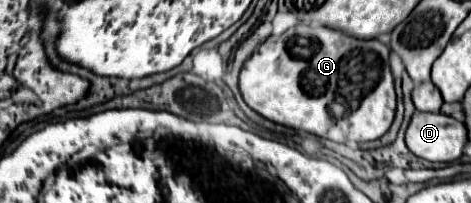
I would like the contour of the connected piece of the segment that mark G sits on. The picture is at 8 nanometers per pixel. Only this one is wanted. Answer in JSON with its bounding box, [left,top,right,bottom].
[239,25,395,143]

